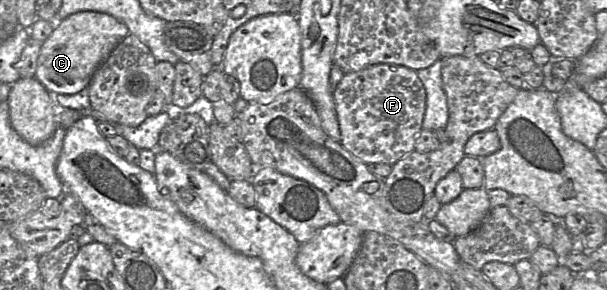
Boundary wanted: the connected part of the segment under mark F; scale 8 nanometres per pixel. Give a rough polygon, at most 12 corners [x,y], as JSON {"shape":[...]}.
{"shape":[[415,70],[346,73],[340,143],[364,163],[414,151],[426,107]]}

